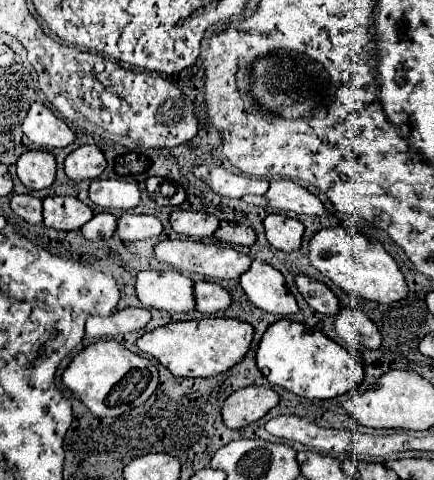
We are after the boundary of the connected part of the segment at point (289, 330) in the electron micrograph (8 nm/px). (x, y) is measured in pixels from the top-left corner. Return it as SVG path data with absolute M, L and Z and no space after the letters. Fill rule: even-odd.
M287 319L275 321L265 331L265 335L259 343L259 351L257 351L257 365L259 365L261 373L269 379L271 385L279 385L279 387L283 387L299 397L307 397L307 399L333 399L337 395L351 391L363 379L363 363L357 355L349 353L347 349L343 349L335 341L327 339L321 331L313 331L313 329L305 327L303 323L287 321Z

